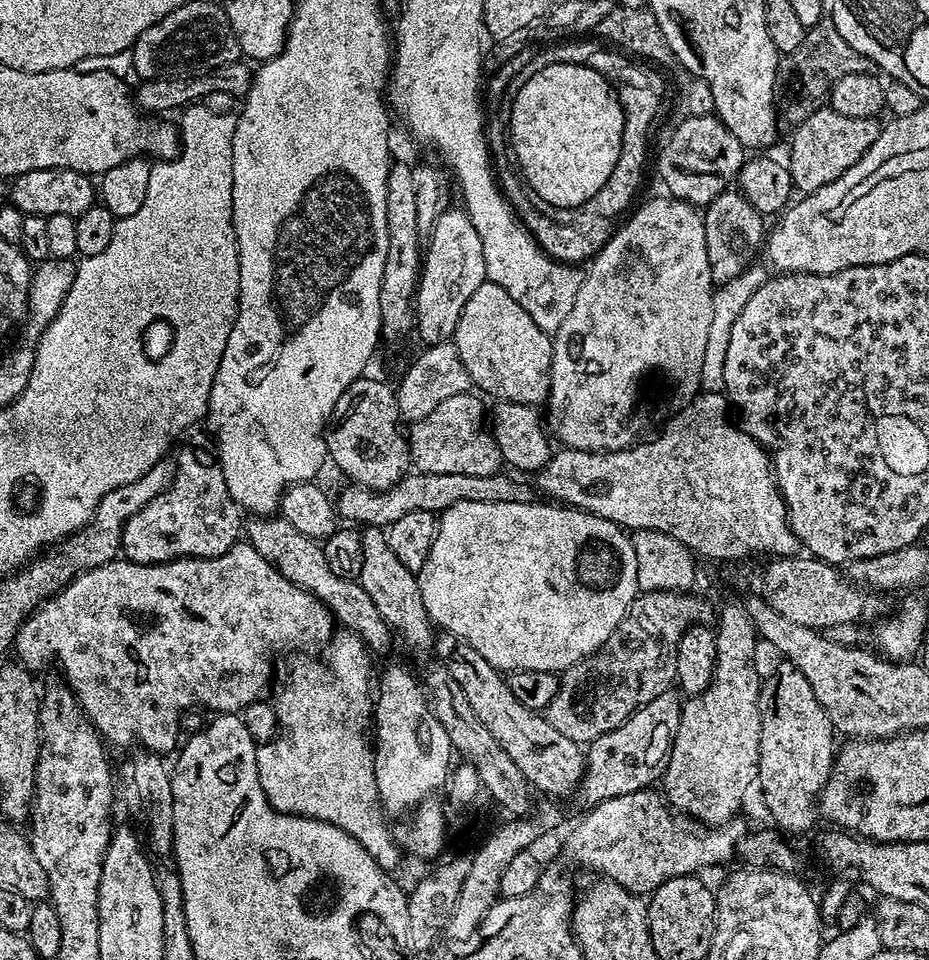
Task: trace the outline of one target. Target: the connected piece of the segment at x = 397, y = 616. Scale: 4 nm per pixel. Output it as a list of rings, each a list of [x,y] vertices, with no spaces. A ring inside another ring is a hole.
[[[368,526],[360,532],[362,538],[362,574],[360,585],[378,606],[378,614],[394,629],[395,635],[404,639],[408,648],[428,648],[434,644],[434,625],[428,619],[428,611],[422,602],[417,573],[406,570],[402,562],[390,550],[387,531],[380,526]]]

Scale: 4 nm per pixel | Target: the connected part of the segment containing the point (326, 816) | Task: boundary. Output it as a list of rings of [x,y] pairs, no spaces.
[[[340,630],[327,641],[328,657],[324,660],[321,668],[300,668],[288,680],[288,685],[276,696],[276,720],[280,723],[280,733],[273,738],[269,744],[261,743],[256,749],[256,761],[258,762],[258,778],[262,782],[262,790],[277,812],[285,812],[291,816],[305,816],[314,818],[321,824],[333,824],[342,827],[346,834],[360,837],[360,840],[367,844],[367,849],[374,853],[376,861],[380,862],[380,867],[385,870],[392,870],[392,867],[399,862],[402,857],[402,849],[393,833],[388,832],[384,825],[385,817],[382,815],[381,805],[378,803],[378,793],[376,791],[376,775],[374,774],[374,676],[372,680],[372,660],[370,649],[363,640],[354,632]]]

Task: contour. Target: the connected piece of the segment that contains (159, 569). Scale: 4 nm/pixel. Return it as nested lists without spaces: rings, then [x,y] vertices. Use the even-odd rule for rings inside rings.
[[[238,542],[233,548],[226,550],[226,554],[209,560],[185,556],[182,560],[171,560],[165,564],[136,564],[132,560],[117,558],[102,566],[94,566],[76,576],[61,592],[55,592],[51,598],[39,604],[24,619],[23,626],[16,634],[14,652],[20,655],[17,656],[19,663],[29,670],[37,670],[36,668],[42,667],[47,660],[57,660],[64,671],[63,679],[76,693],[90,722],[109,745],[117,744],[120,748],[126,747],[127,744],[135,745],[137,736],[143,747],[152,752],[168,754],[172,747],[177,747],[176,735],[180,732],[180,715],[187,708],[201,704],[202,707],[209,708],[209,713],[212,714],[236,714],[241,711],[239,708],[250,707],[267,690],[268,679],[272,676],[272,656],[268,651],[275,644],[288,644],[291,640],[296,644],[323,645],[333,635],[332,624],[334,625],[332,613],[317,596],[290,582],[290,578],[286,578],[266,557],[258,554],[258,550],[254,550],[251,544]]]

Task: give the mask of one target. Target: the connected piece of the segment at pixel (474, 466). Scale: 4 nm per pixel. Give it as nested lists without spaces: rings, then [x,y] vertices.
[[[471,391],[454,394],[454,398],[446,398],[424,420],[417,420],[411,425],[410,460],[415,471],[426,474],[478,474],[479,476],[494,476],[501,471],[502,461],[496,439],[492,437],[489,421],[486,419],[485,401],[479,395],[472,396]]]

